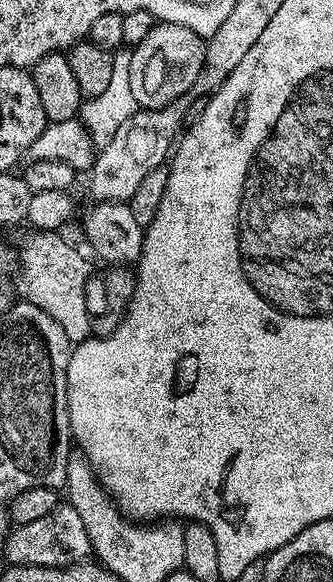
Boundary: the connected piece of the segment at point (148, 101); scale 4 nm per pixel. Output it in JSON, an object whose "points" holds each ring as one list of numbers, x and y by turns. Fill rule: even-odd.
{"points":[[157,22,154,23,151,34,147,34,147,38,143,38,143,42,135,45,132,51,128,53,128,57,131,94,135,94,138,109,162,108,171,102,175,102,180,96,189,96,192,93,195,78,199,78,199,70,203,70,205,40,187,26]]}

